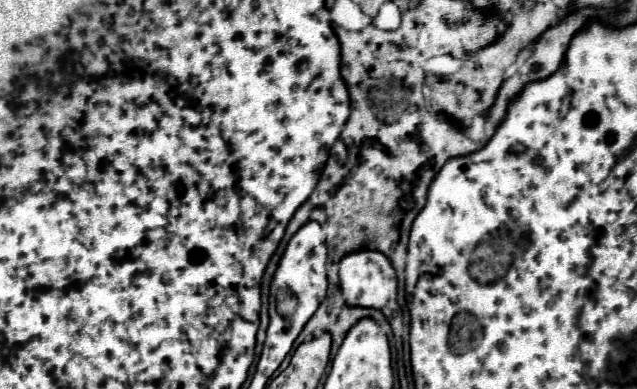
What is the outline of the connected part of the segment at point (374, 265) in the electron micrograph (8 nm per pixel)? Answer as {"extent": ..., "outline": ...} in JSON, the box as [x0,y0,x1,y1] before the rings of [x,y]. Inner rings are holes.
{"extent":[340,250,405,333],"outline":[[[356,250],[340,260],[340,288],[348,306],[368,306],[378,308],[390,320],[393,333],[403,333],[405,326],[400,316],[400,306],[396,302],[398,280],[390,260],[378,250]]]}

